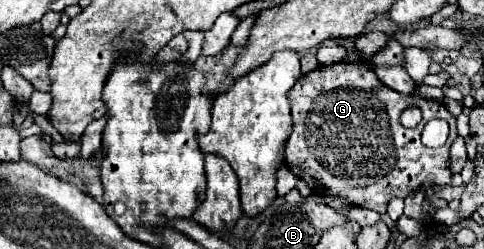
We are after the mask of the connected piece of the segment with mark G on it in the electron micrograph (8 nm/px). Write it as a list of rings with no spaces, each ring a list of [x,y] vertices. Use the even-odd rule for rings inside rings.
[[[337,62],[331,66],[319,66],[317,70],[303,74],[289,90],[289,102],[293,114],[293,132],[285,148],[287,166],[297,178],[305,180],[309,188],[321,196],[339,196],[353,206],[385,214],[391,198],[407,198],[411,192],[419,190],[419,186],[423,186],[425,182],[445,186],[451,180],[449,148],[457,138],[457,126],[455,116],[449,114],[447,106],[443,106],[439,100],[427,100],[415,92],[399,94],[381,84],[371,68],[363,64]],[[413,104],[421,108],[423,120],[419,122],[419,126],[407,130],[399,124],[399,114]],[[433,118],[449,122],[451,132],[445,142],[445,148],[427,148],[421,144],[421,130]]]

